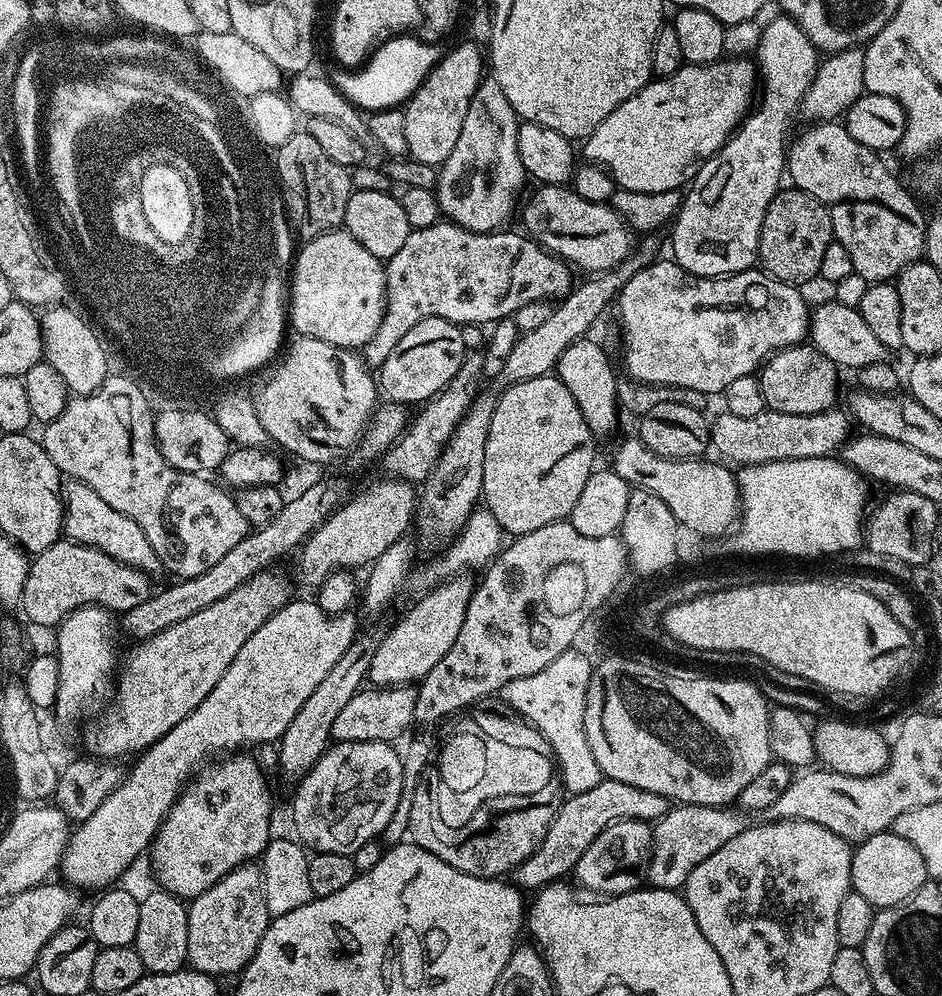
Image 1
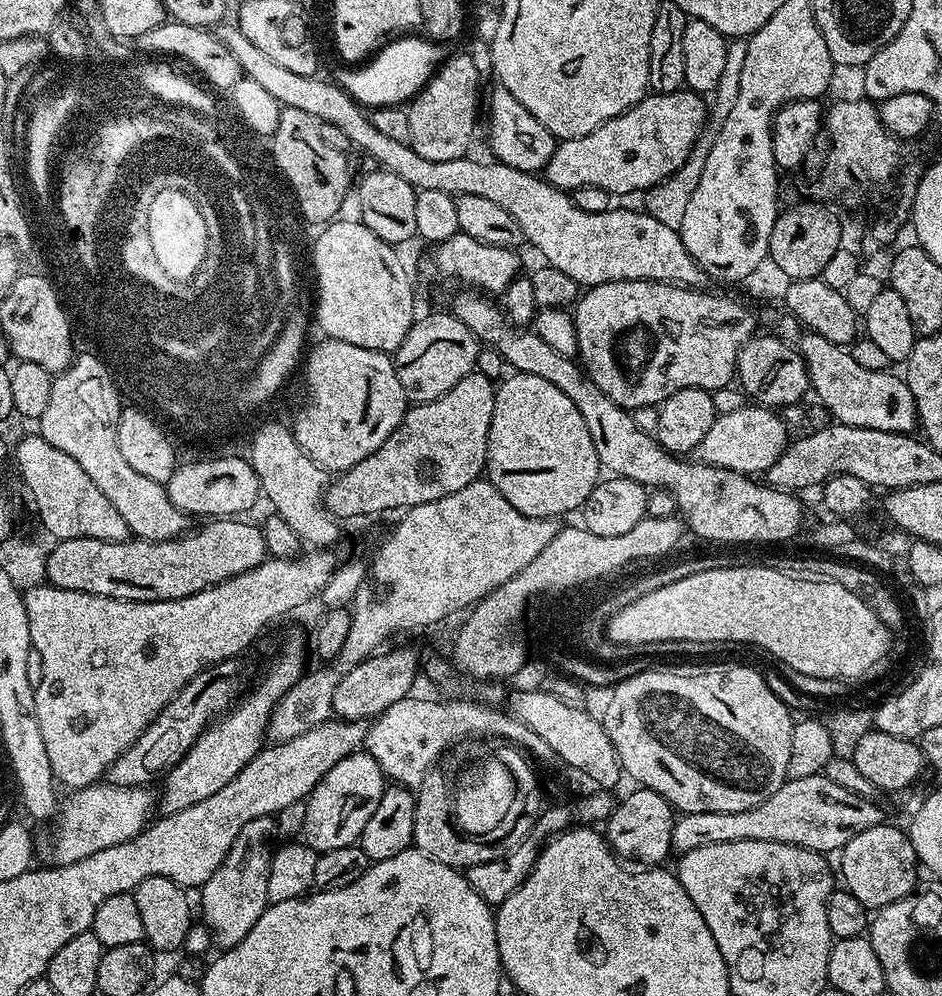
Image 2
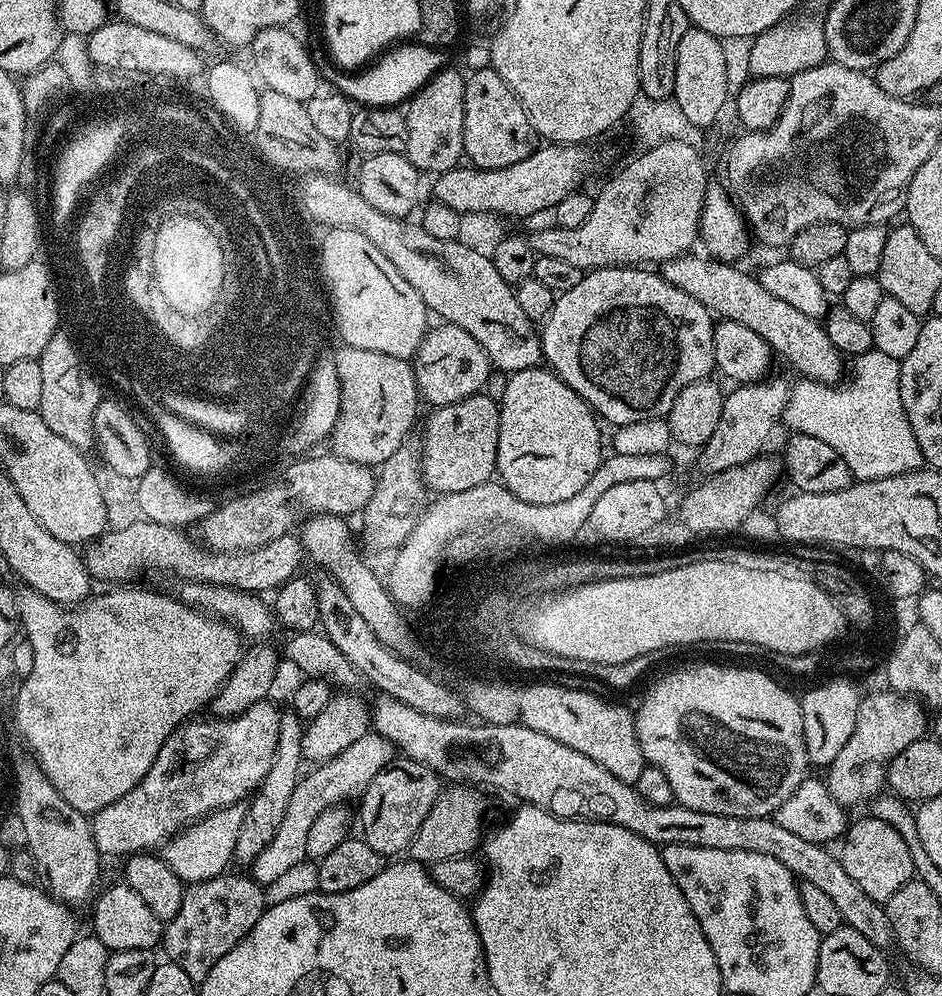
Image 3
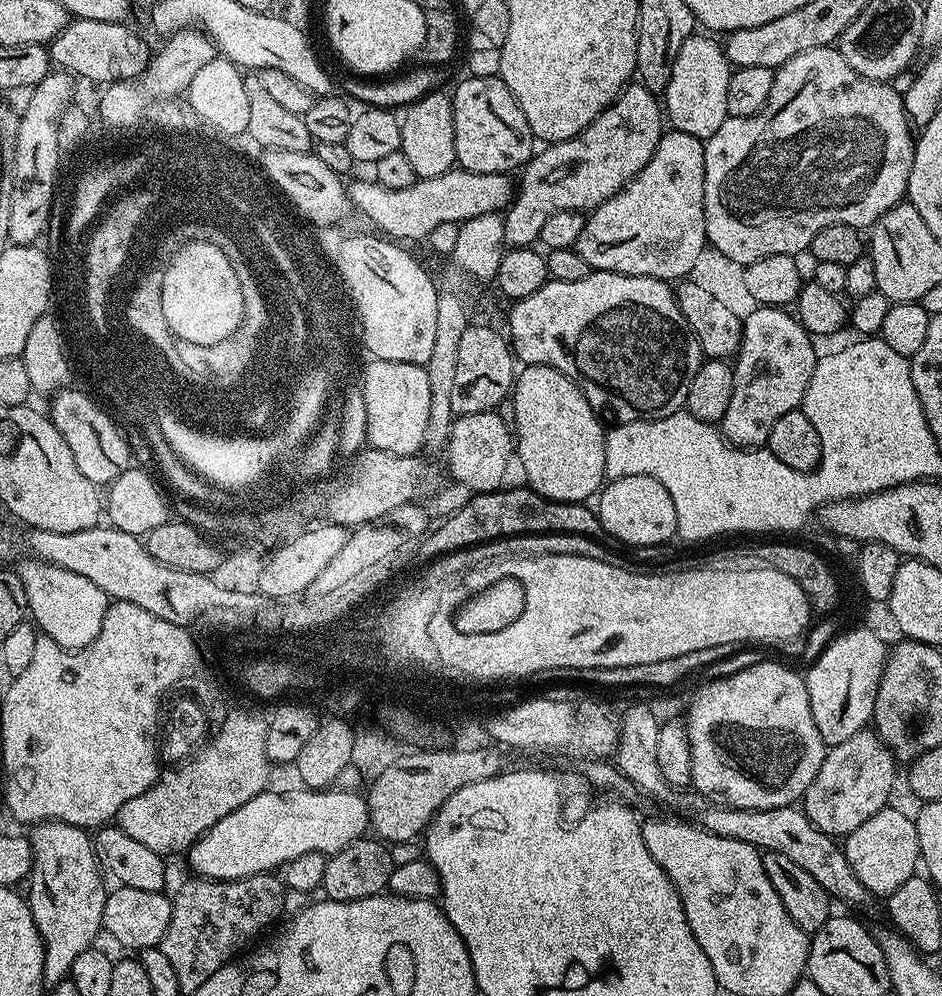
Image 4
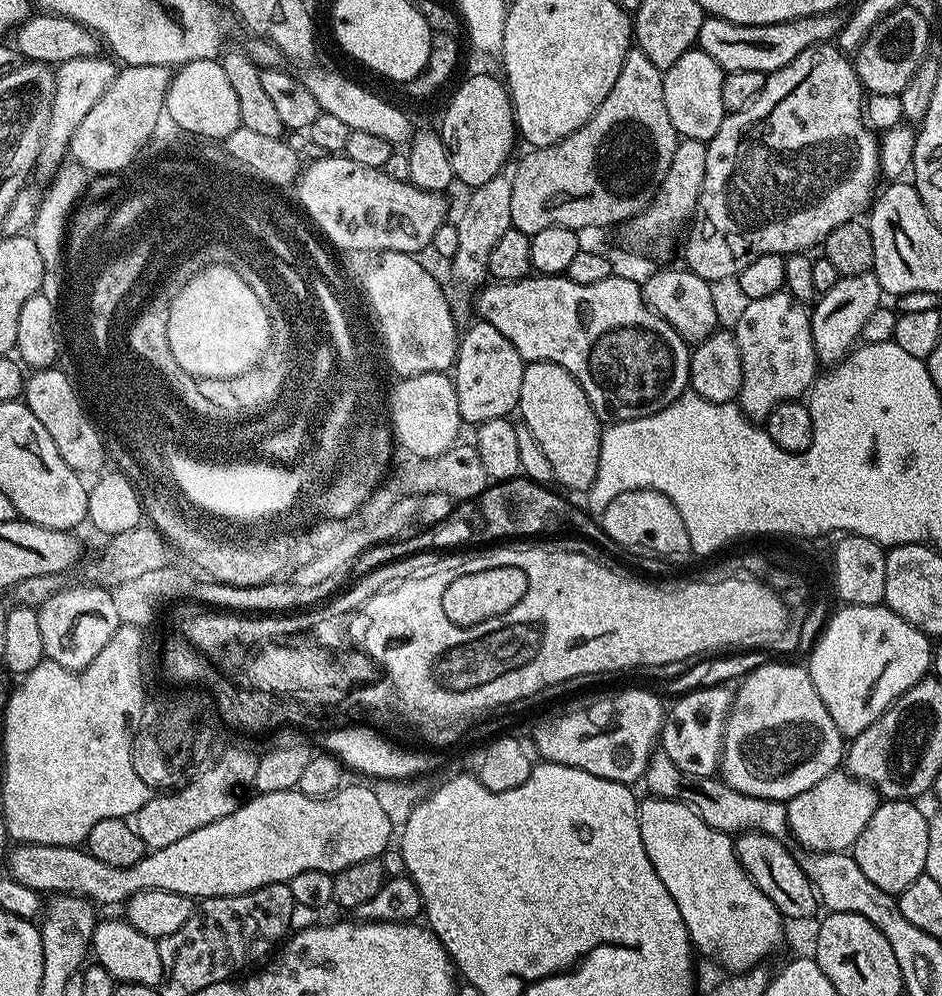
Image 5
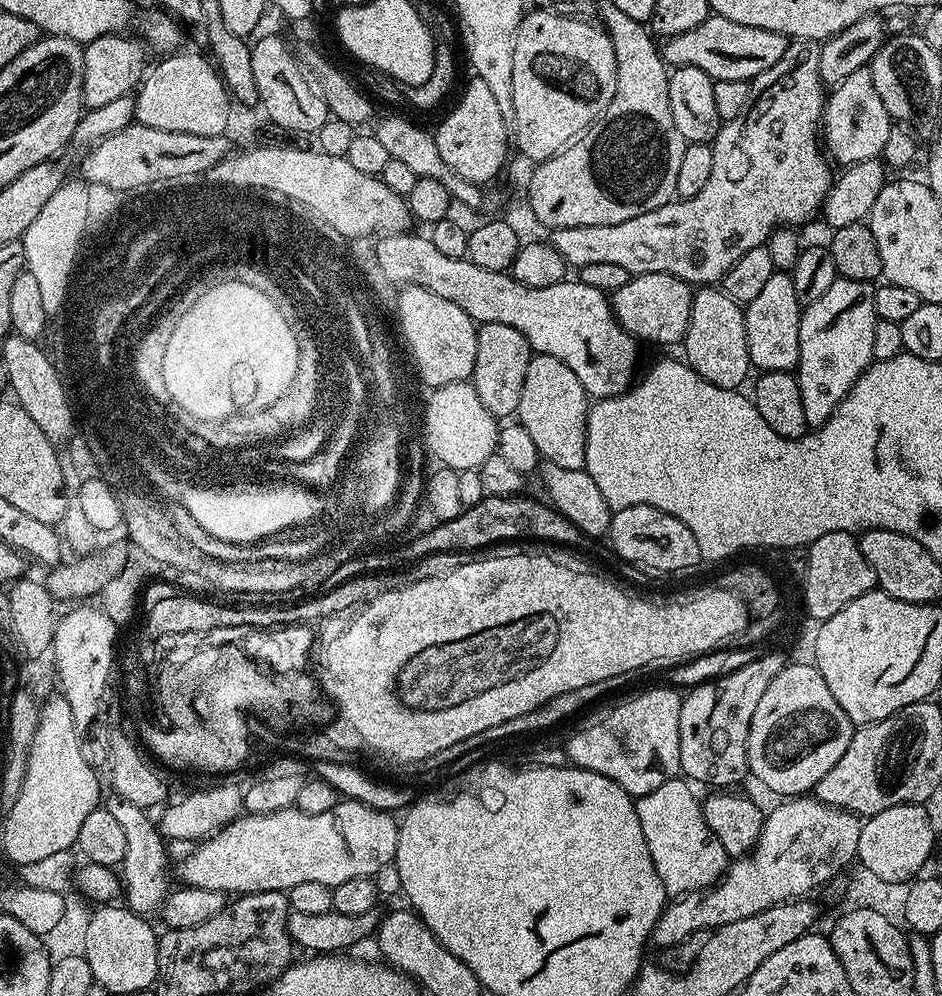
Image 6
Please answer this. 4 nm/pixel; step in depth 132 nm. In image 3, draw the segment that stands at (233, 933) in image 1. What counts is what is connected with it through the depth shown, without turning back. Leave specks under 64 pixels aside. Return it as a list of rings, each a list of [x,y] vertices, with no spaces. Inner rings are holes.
[[[291,710],[280,712],[280,733],[278,734],[278,746],[274,754],[274,762],[270,766],[270,774],[261,782],[259,788],[252,793],[247,801],[242,826],[238,830],[238,842],[236,843],[235,863],[238,865],[250,866],[258,854],[278,834],[278,825],[282,822],[283,816],[286,815],[286,806],[294,794],[294,786],[302,769],[300,764],[305,763],[304,751],[300,743],[304,737],[305,725],[299,716]]]

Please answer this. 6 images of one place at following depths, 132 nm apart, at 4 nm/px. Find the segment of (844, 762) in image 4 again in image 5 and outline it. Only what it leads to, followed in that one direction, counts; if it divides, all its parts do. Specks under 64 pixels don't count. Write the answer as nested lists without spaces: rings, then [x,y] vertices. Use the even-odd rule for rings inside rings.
[[[844,770],[826,774],[826,778],[822,778],[822,782],[814,782],[814,786],[810,786],[810,790],[802,790],[802,794],[787,801],[788,830],[791,839],[796,839],[801,844],[801,849],[809,852],[848,852],[852,843],[858,838],[858,834],[862,834],[862,830],[866,830],[866,822],[870,822],[877,803],[878,793],[871,784],[855,780]]]

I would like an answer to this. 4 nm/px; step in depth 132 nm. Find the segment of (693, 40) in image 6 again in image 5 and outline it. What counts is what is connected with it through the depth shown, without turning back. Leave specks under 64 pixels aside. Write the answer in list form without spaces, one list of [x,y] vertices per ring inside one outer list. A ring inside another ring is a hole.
[[[839,11],[827,12],[787,20],[781,24],[735,24],[729,20],[708,18],[700,31],[698,46],[706,54],[710,54],[710,58],[714,58],[714,62],[718,62],[725,73],[734,70],[758,70],[767,74],[794,62],[794,58],[798,58],[798,54],[802,54],[802,50],[810,46],[835,41],[845,21],[845,17],[840,15]]]

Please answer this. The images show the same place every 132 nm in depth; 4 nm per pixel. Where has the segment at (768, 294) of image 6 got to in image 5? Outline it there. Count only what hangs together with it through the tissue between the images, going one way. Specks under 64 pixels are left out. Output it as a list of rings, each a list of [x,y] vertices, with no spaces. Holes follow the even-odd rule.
[[[787,290],[770,294],[770,298],[758,298],[743,305],[740,317],[736,320],[734,335],[738,354],[742,358],[742,386],[738,403],[745,416],[753,422],[764,422],[779,404],[788,400],[799,401],[800,396],[811,389],[818,375],[816,347],[812,337],[810,308],[803,300],[796,300]]]

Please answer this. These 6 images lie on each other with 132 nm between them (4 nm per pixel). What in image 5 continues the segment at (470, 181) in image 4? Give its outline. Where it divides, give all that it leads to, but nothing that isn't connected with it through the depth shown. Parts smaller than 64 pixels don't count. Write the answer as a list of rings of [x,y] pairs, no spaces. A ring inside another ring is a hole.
[[[324,154],[312,165],[305,167],[299,175],[298,189],[306,196],[311,223],[318,229],[319,235],[329,240],[336,248],[345,248],[348,252],[407,252],[420,254],[423,248],[431,245],[438,226],[449,219],[448,196],[439,192],[422,190],[409,184],[407,180],[395,180],[386,174],[383,168],[362,166],[359,162],[350,162],[343,154]]]

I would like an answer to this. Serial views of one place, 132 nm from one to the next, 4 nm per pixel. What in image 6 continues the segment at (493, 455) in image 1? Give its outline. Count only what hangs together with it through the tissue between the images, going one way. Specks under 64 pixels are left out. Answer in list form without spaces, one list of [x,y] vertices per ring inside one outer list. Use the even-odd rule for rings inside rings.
[[[533,355],[526,378],[522,382],[522,398],[516,412],[518,422],[534,438],[541,457],[550,463],[569,470],[583,469],[586,462],[586,426],[590,397],[585,392],[582,382],[574,375],[574,370],[553,356]]]

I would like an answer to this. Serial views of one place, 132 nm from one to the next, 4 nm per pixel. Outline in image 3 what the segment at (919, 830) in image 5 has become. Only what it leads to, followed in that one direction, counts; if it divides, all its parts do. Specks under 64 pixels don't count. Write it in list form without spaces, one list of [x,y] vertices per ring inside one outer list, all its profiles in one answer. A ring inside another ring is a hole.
[[[869,814],[864,818],[865,820],[853,819],[849,823],[842,837],[842,843],[839,845],[841,848],[838,848],[838,855],[842,866],[846,866],[846,874],[850,874],[850,878],[854,878],[854,882],[858,882],[860,889],[865,894],[870,894],[870,898],[874,898],[878,903],[887,905],[888,900],[894,898],[894,894],[898,894],[898,890],[902,890],[902,886],[906,886],[914,879],[909,847],[902,840],[902,834],[887,825],[885,821],[880,821]]]

